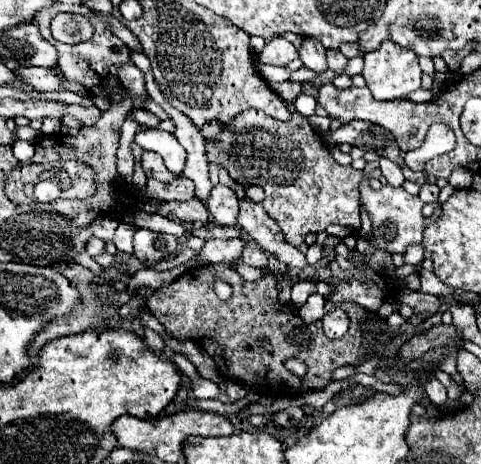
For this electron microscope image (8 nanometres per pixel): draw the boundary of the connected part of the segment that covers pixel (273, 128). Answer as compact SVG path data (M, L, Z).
M247 110L235 116L231 126L223 128L219 144L207 142L207 156L209 162L225 166L229 176L243 186L263 186L263 208L281 226L291 246L303 244L309 232L319 234L329 224L341 224L353 230L361 228L361 170L337 164L321 142L321 136L299 112L293 112L291 122L279 122L263 110Z

